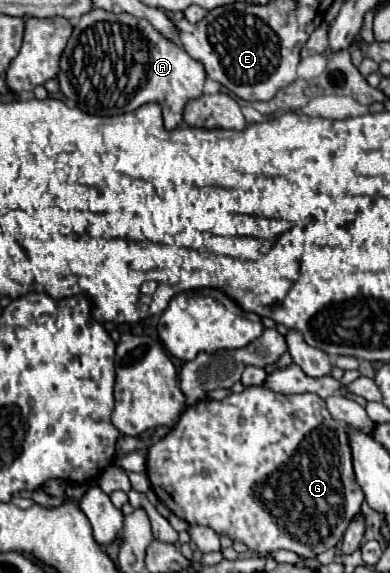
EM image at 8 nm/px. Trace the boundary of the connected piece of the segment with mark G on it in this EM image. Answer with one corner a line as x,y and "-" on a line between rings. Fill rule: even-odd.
252,386
240,394
230,394
224,400
200,400
196,406
186,408
176,422
176,426
156,444
150,446
146,454
146,476
150,478
152,490
162,504
166,504
178,518
186,520
188,524
202,524
214,528
218,534
226,534
232,540
244,542
250,550
258,552
274,552
274,550
290,550
298,556
318,556
328,548
334,548
340,540
352,518
358,514
360,504
364,502
364,492
356,492
356,478
352,468
352,450
350,450
350,434
346,428
334,420
326,408
326,402
316,394
276,394
266,386

